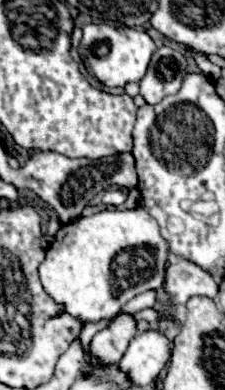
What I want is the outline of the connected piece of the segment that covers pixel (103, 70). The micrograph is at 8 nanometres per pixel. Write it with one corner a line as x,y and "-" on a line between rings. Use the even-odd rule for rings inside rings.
107,23
101,25
87,25
83,29
83,39
81,39
81,57
87,69
93,71
93,75
101,81
107,83
109,87
123,87
129,81
139,81
149,65
149,59
155,51
153,39
143,31
143,29
131,29
125,25
113,27

